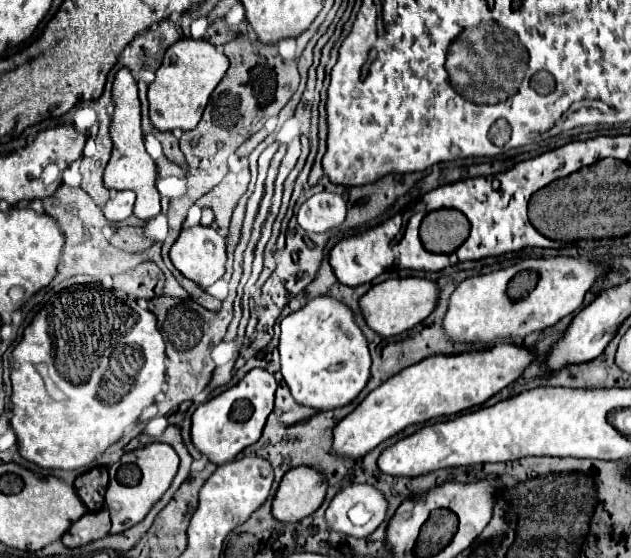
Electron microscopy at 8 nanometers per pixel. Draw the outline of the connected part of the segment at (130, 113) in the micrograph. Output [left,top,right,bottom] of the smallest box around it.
[105,68,161,222]

